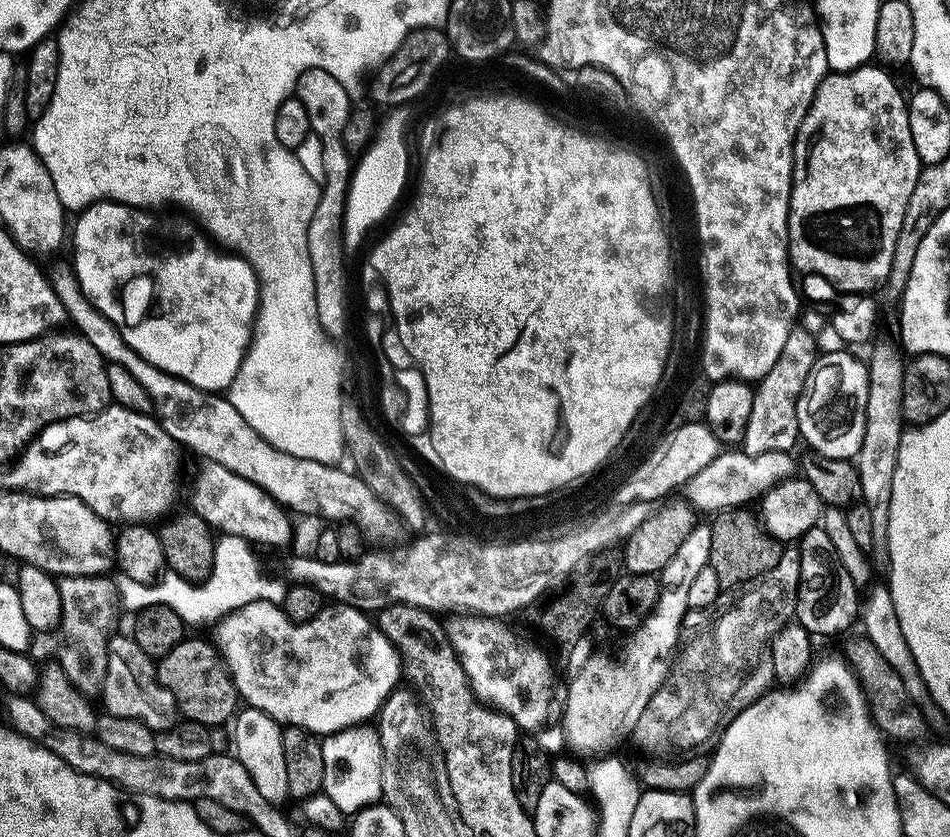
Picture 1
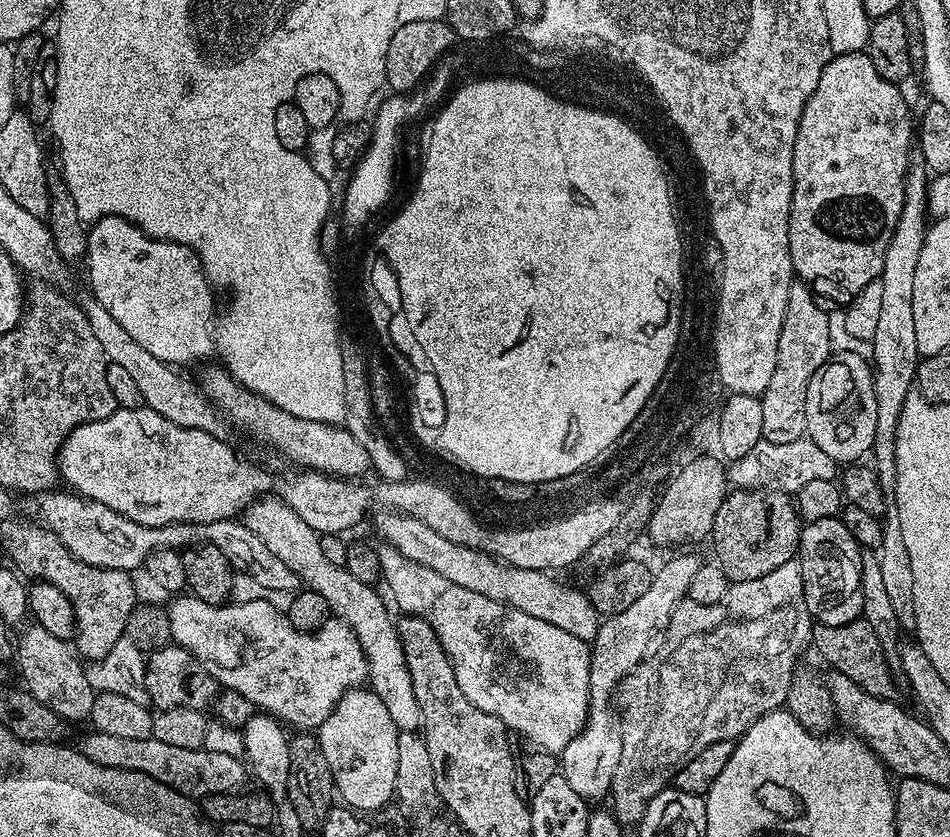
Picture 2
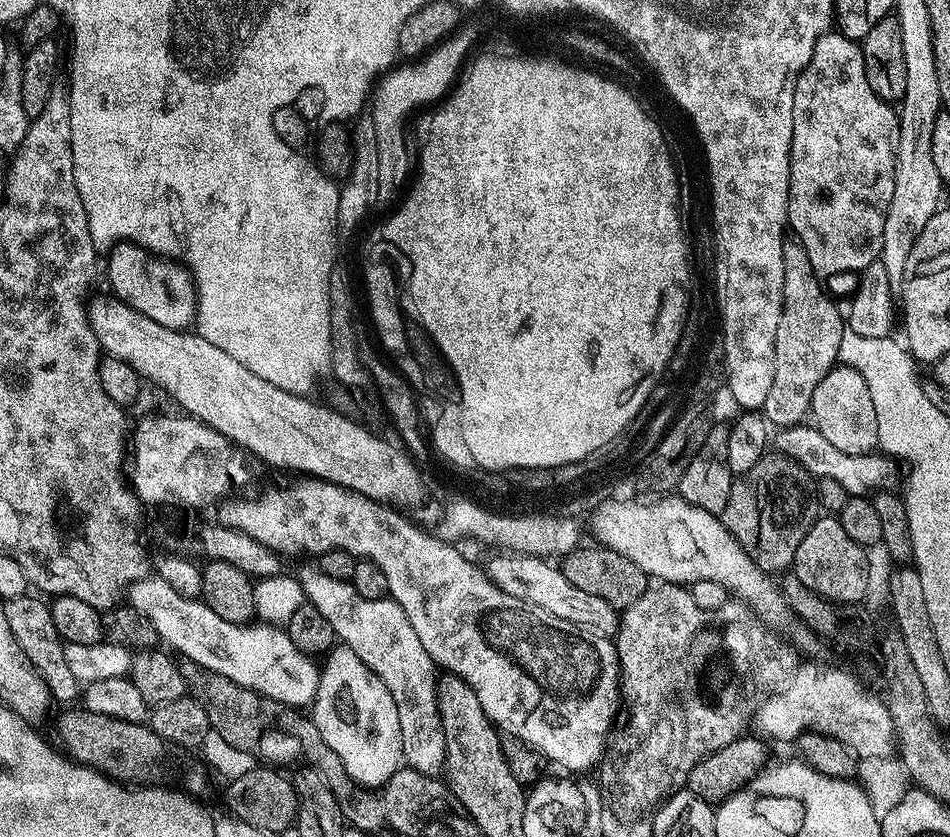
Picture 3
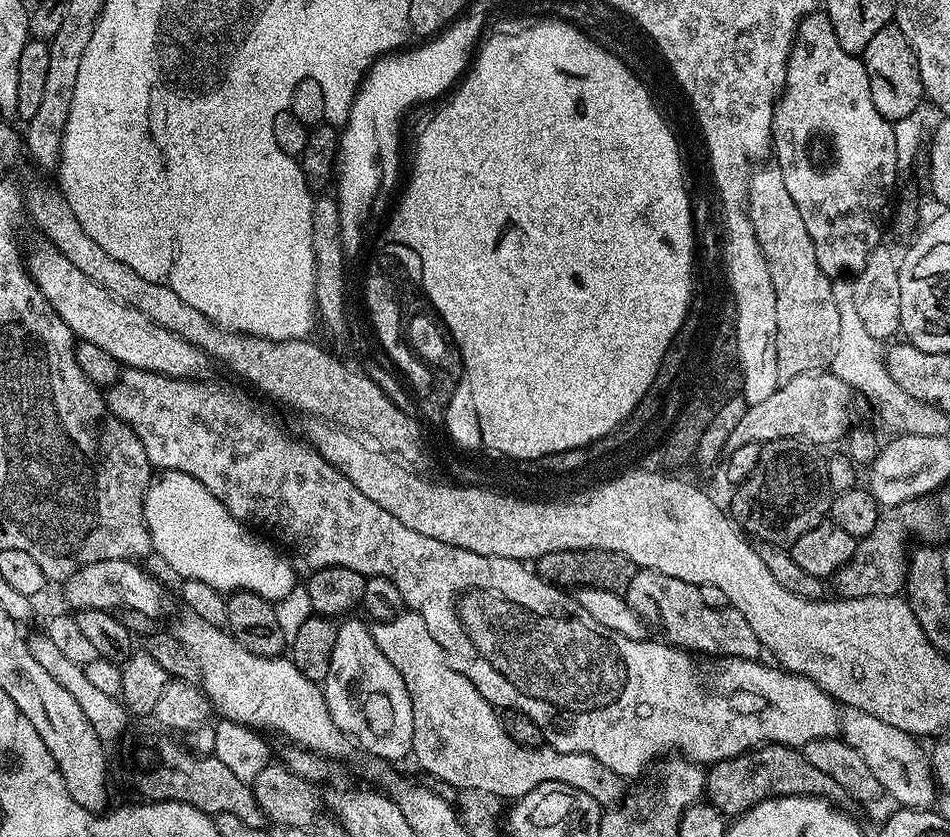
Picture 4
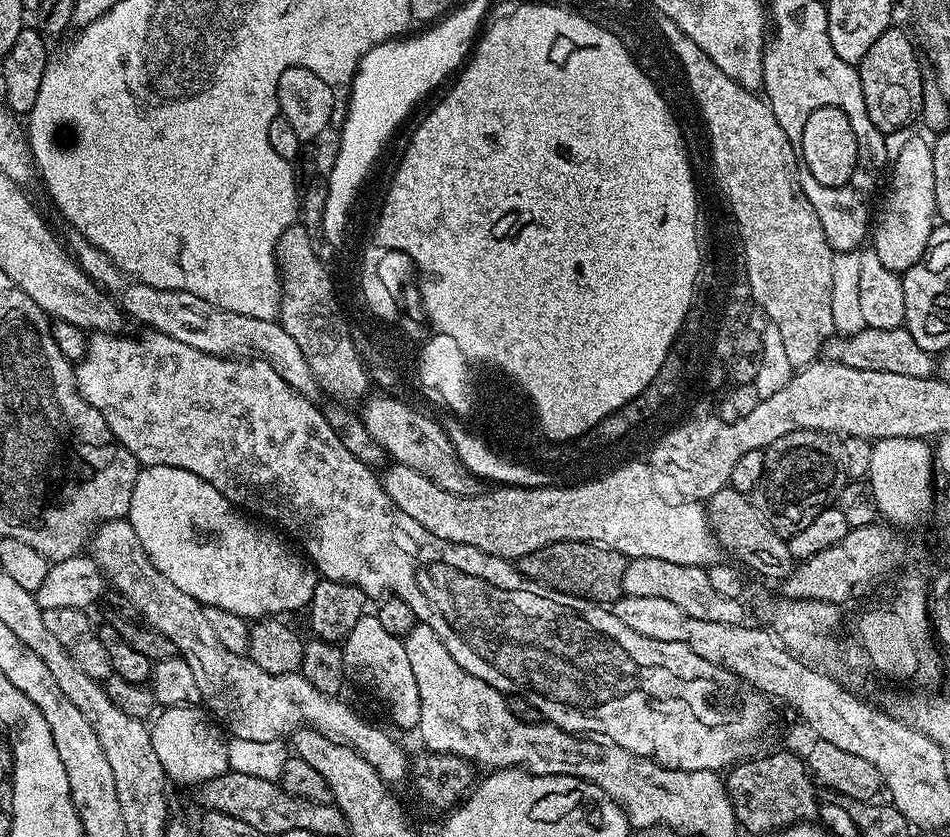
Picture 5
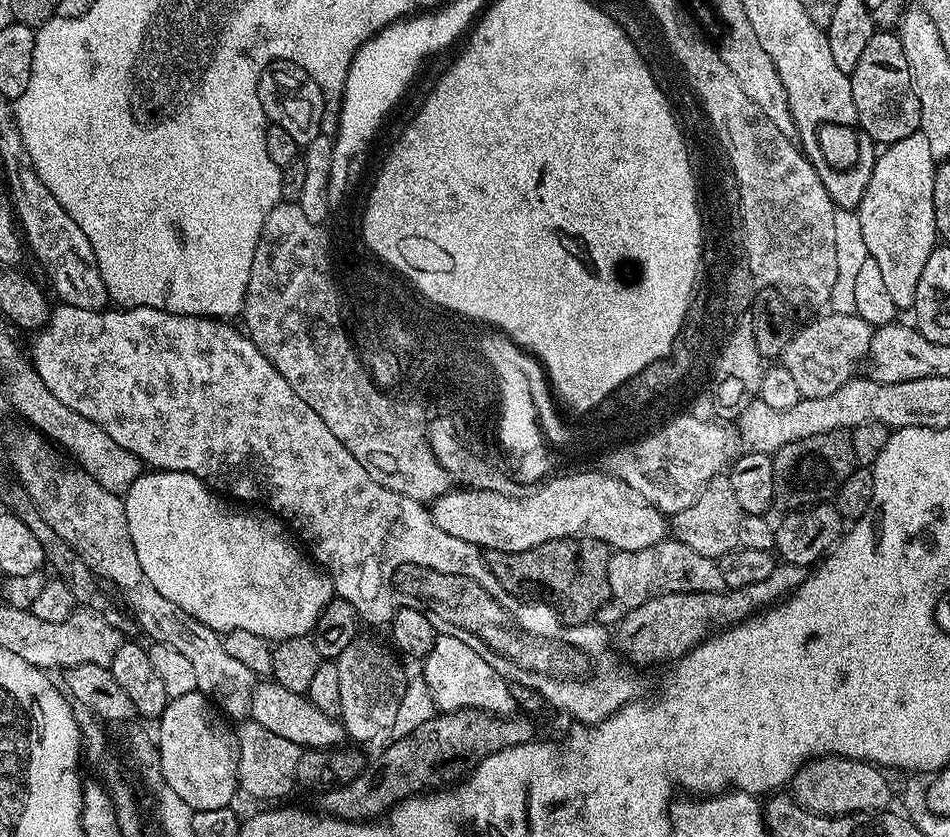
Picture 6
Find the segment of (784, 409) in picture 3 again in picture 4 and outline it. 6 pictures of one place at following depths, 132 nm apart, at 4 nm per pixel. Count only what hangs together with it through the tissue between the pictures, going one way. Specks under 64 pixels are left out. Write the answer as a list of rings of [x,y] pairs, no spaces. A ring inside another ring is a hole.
[[[775,163],[757,167],[748,179],[747,211],[770,268],[770,282],[774,282],[778,374],[787,378],[827,369],[838,346],[838,306],[834,302],[833,281],[818,266],[810,230],[806,230],[806,222],[802,222],[802,214],[798,214],[798,206],[794,206],[794,198],[790,198],[790,190],[786,190]]]

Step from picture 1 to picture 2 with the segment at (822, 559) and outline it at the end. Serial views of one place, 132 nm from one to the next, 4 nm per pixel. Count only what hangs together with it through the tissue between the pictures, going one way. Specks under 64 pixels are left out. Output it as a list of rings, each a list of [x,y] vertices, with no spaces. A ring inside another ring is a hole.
[[[840,516],[818,518],[800,529],[798,559],[802,570],[804,601],[808,615],[816,624],[841,628],[862,616],[862,574],[860,573],[861,547],[846,530]]]

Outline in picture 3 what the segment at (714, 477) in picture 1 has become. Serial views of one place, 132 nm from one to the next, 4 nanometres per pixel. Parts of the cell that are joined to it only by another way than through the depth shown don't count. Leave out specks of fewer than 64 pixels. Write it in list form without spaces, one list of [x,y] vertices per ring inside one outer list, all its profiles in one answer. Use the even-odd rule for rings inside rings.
[[[810,424],[779,429],[773,437],[772,444],[781,455],[794,458],[817,479],[834,478],[846,488],[849,495],[862,496],[877,491],[893,491],[899,487],[902,478],[902,472],[900,476],[898,470],[899,463],[893,457],[880,452],[862,455],[843,453],[823,437],[819,428]]]

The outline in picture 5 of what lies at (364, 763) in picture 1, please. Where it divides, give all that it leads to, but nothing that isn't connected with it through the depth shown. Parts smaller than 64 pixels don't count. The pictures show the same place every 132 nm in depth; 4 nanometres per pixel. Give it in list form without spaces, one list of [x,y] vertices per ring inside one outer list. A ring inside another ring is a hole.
[[[365,614],[358,618],[354,630],[342,641],[344,649],[344,674],[364,692],[369,692],[376,700],[388,707],[392,720],[400,728],[420,727],[420,699],[418,682],[414,682],[414,670],[406,658],[404,641],[401,637],[389,634],[375,614]]]

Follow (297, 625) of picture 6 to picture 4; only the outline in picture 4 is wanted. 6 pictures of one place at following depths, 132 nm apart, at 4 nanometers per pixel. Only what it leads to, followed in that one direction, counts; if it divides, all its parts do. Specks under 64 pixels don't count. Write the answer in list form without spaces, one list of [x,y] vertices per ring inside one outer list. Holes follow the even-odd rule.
[[[164,472],[153,479],[144,499],[144,521],[152,539],[153,553],[157,557],[160,555],[177,572],[177,577],[206,582],[206,586],[214,586],[225,594],[253,592],[264,600],[273,602],[290,594],[290,590],[297,587],[295,570],[266,541],[259,540],[256,537],[259,535],[249,525],[235,520],[226,506],[222,506],[222,502],[218,502],[218,498],[214,498],[214,494],[210,494],[210,490],[202,486],[202,482],[190,478],[190,474]]]

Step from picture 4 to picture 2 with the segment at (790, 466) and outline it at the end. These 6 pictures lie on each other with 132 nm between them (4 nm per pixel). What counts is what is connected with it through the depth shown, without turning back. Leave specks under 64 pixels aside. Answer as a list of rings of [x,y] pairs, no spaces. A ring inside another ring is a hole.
[[[770,488],[729,491],[722,506],[718,506],[718,514],[714,514],[710,543],[716,551],[715,563],[733,584],[764,578],[770,570],[778,570],[778,566],[797,555],[801,527],[802,521],[791,495]]]

